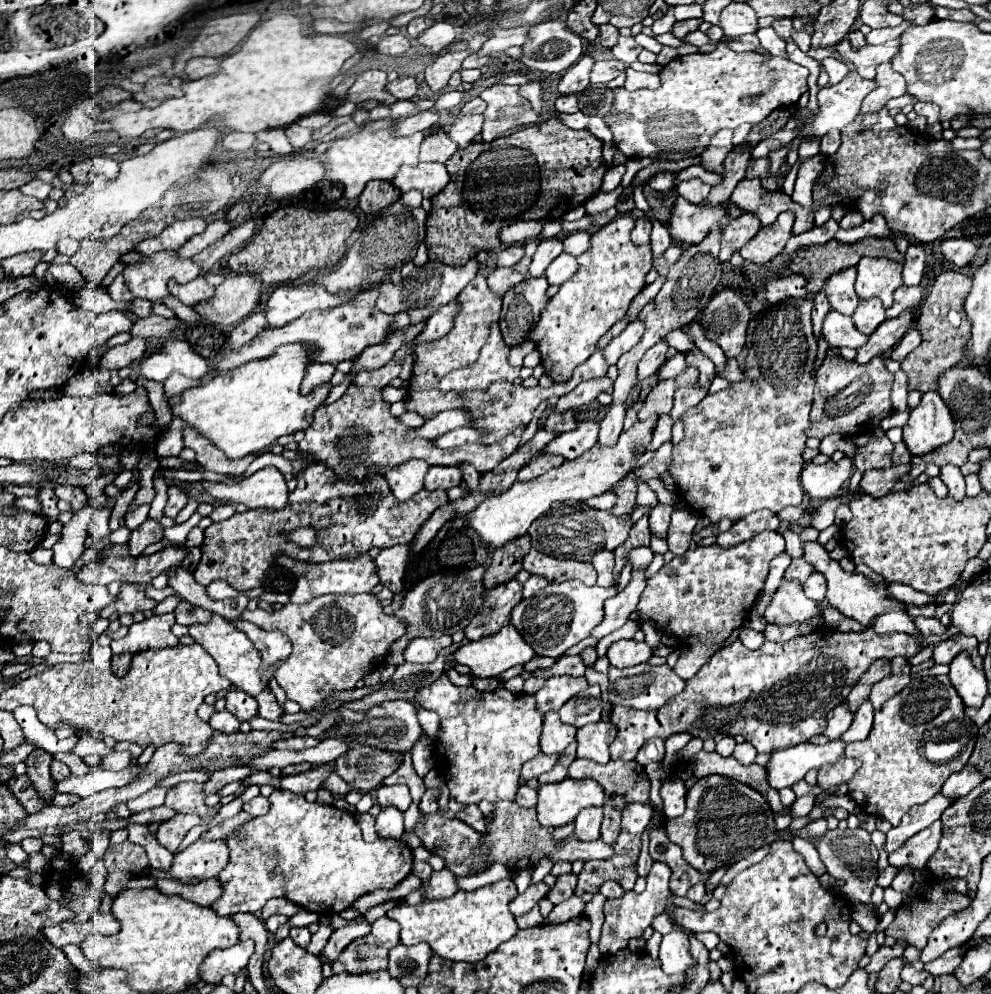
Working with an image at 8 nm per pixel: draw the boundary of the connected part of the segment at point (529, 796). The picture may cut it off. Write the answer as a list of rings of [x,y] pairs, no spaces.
[[[522,784],[520,790],[518,790],[518,794],[516,794],[516,802],[520,806],[524,806],[524,808],[534,808],[536,802],[538,802],[538,790]]]

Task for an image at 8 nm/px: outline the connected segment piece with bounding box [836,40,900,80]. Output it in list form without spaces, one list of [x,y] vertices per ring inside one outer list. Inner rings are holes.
[[[842,40],[836,50],[846,58],[850,60],[856,68],[858,68],[858,74],[866,80],[874,80],[874,74],[876,74],[876,68],[882,64],[882,62],[890,62],[898,52],[900,52],[900,40],[890,40],[890,42],[884,42],[884,44],[878,44],[878,46],[864,46],[860,50],[852,50],[850,42],[848,40]]]

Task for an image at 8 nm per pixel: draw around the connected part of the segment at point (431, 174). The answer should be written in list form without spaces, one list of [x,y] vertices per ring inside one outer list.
[[[422,162],[416,168],[402,166],[400,174],[394,178],[394,186],[400,192],[408,190],[420,190],[424,198],[434,198],[450,180],[450,174],[444,164],[434,164],[434,162]]]

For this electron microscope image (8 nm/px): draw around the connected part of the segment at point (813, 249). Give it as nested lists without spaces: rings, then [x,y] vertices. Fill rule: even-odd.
[[[862,238],[860,242],[854,242],[854,244],[842,244],[842,242],[830,240],[826,244],[800,248],[794,254],[794,258],[788,262],[788,268],[790,268],[790,272],[804,274],[808,278],[808,290],[810,292],[818,292],[832,274],[838,274],[844,268],[856,266],[858,260],[864,258],[864,256],[876,256],[876,258],[878,256],[886,256],[886,258],[892,258],[892,260],[904,260],[904,254],[900,254],[896,250],[896,244],[894,244],[892,238]]]

